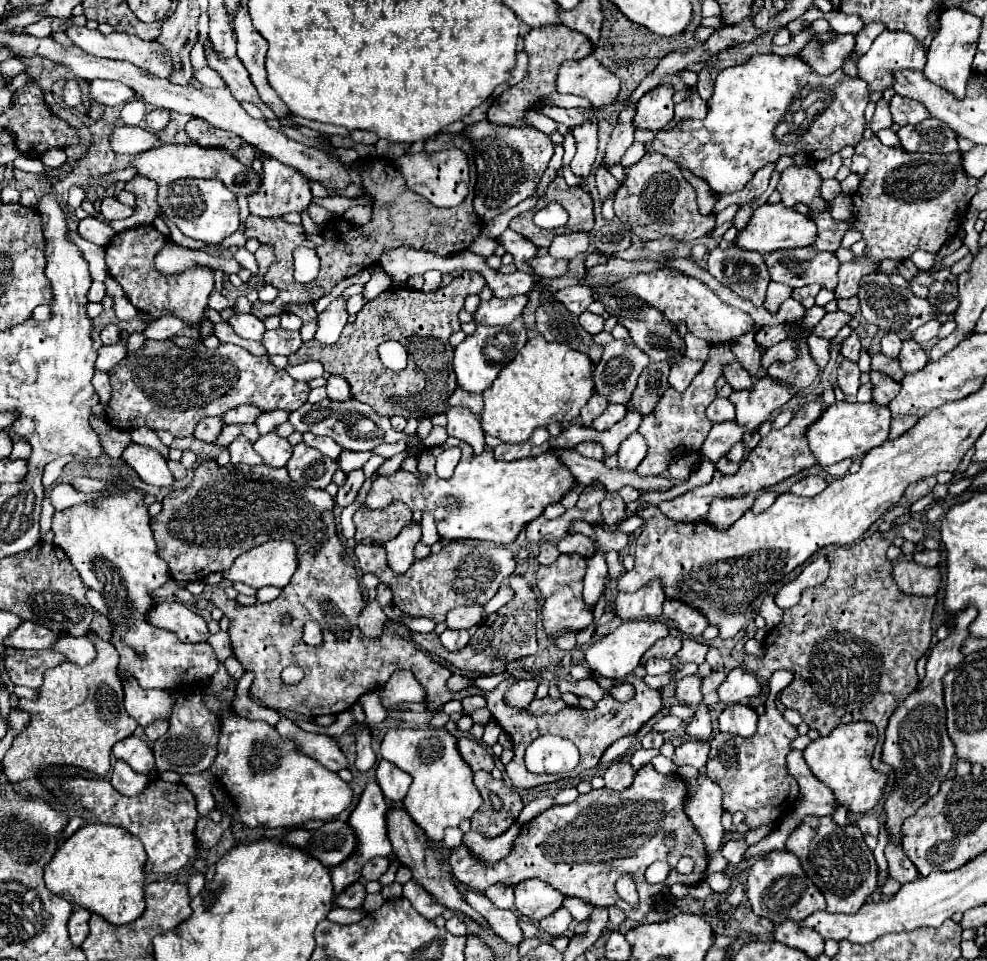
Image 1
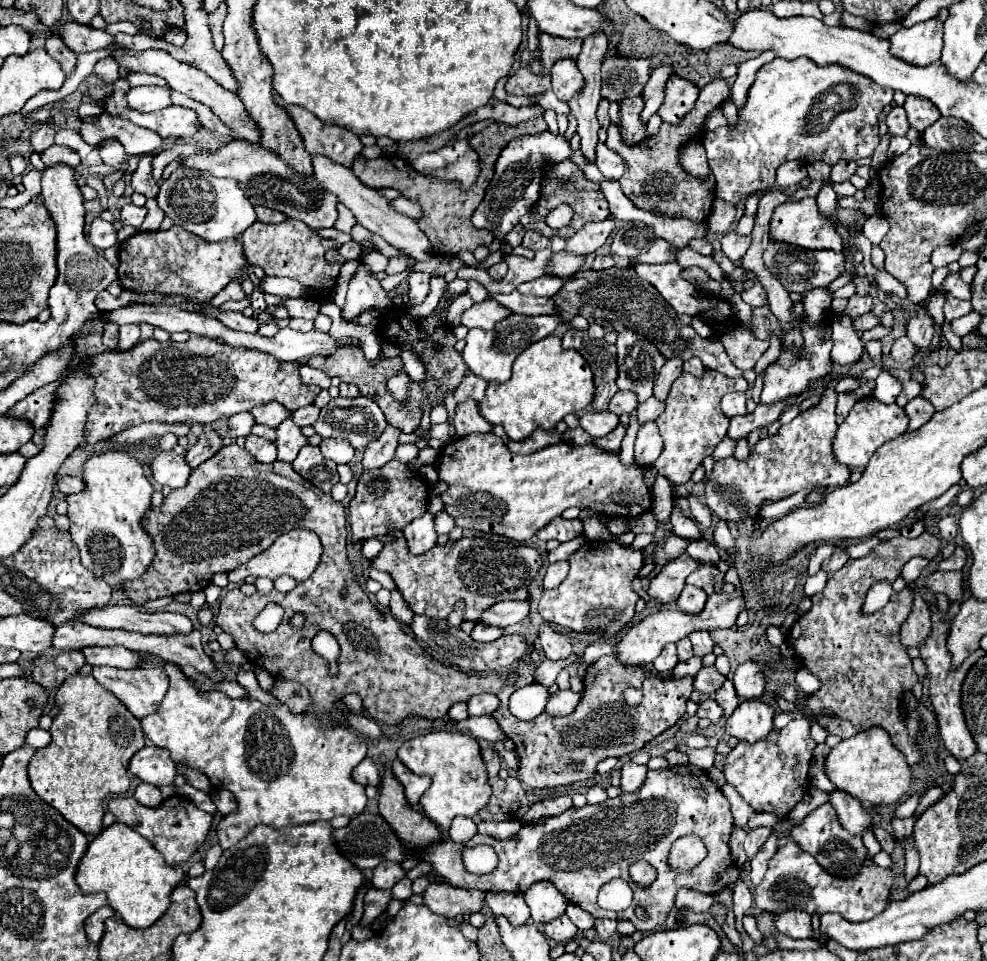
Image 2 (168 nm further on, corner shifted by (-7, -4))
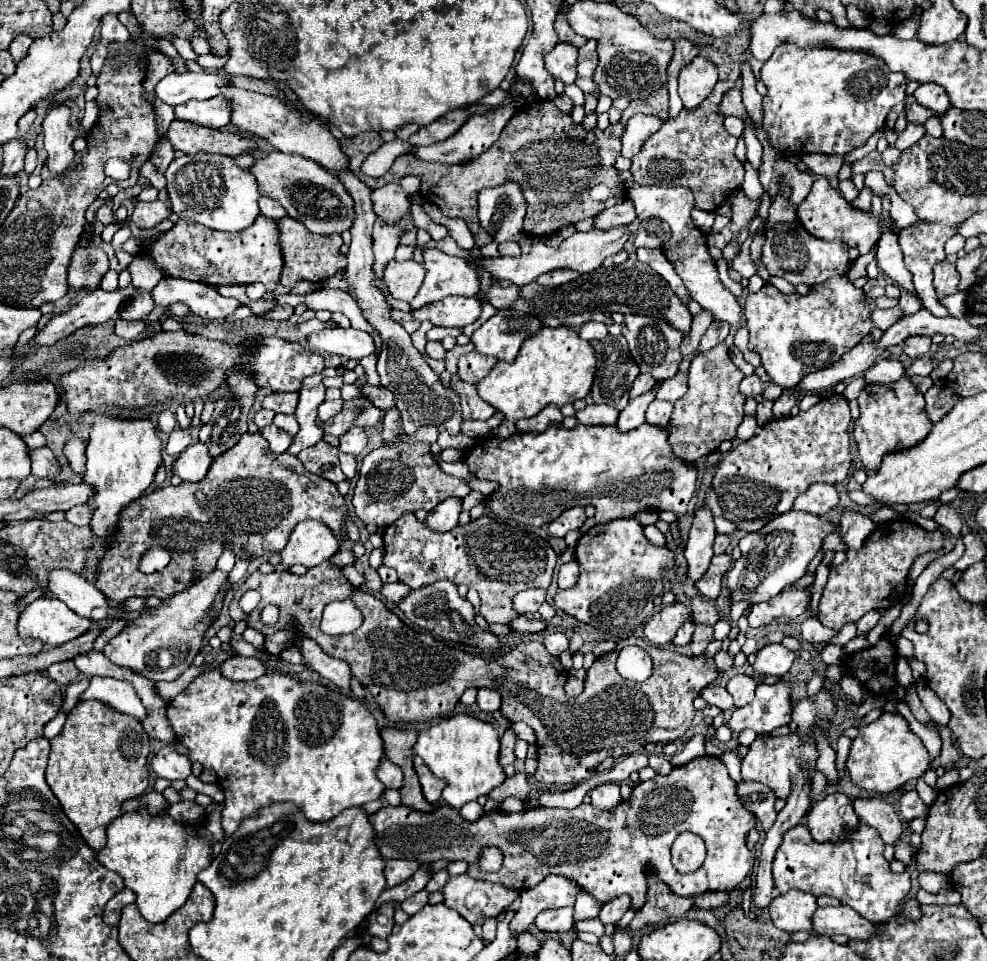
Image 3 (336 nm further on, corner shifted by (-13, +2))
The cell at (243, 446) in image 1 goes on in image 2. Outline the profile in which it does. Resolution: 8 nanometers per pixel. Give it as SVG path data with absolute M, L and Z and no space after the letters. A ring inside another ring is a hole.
M248 435L246 437L246 449L256 457L260 463L274 463L276 461L276 445L264 437Z

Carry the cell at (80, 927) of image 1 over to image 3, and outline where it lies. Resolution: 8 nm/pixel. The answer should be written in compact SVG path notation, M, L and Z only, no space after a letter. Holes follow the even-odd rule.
M122 889L118 895L114 895L106 903L106 907L104 907L104 923L110 925L110 927L116 927L122 907L126 907L128 903L134 903L134 893L130 889Z

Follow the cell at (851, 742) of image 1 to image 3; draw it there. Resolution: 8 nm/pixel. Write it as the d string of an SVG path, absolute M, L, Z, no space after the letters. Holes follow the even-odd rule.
M882 713L874 723L860 729L858 737L852 741L846 769L850 779L860 789L872 793L890 793L912 779L918 779L928 769L928 751L920 739L910 731L906 719L898 713Z

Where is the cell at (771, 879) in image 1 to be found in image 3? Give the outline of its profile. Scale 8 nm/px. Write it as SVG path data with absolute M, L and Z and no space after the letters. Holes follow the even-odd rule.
M804 825L790 829L772 863L774 885L780 895L790 889L812 893L814 897L836 897L842 905L850 905L856 913L872 923L886 923L896 915L898 905L910 891L910 875L894 873L882 855L884 841L878 831L858 825L858 831L846 843L816 843Z

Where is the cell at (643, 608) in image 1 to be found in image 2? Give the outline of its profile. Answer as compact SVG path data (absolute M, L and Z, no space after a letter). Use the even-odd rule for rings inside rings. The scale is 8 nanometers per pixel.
M688 553L680 555L678 559L672 559L668 565L662 567L662 571L650 581L648 595L656 599L658 603L672 603L678 599L686 585L686 577L696 571L696 565L700 565L696 559L692 559Z

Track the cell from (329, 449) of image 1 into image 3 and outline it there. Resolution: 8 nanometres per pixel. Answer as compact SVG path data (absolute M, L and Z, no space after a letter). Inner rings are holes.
M352 427L348 429L342 437L340 437L340 445L338 451L340 453L350 453L350 455L360 455L362 449L366 447L366 433L360 427Z

